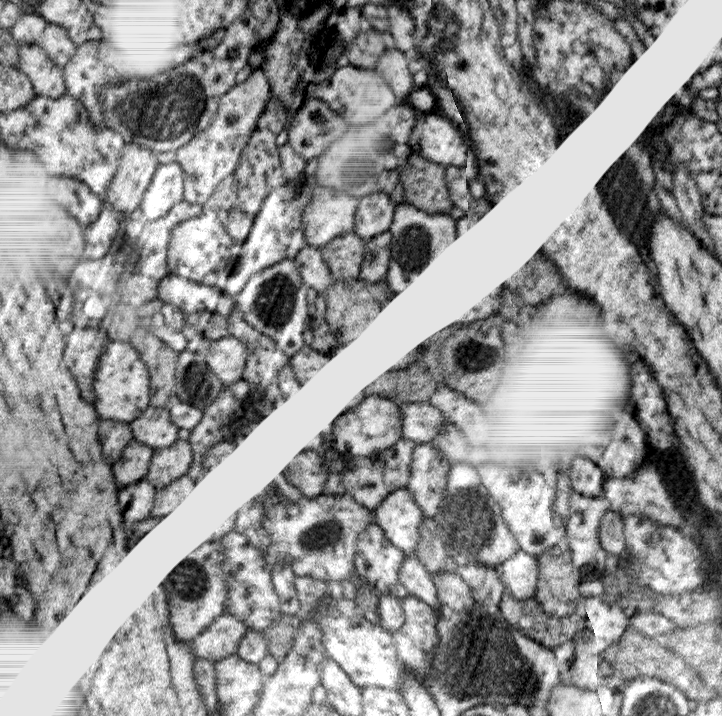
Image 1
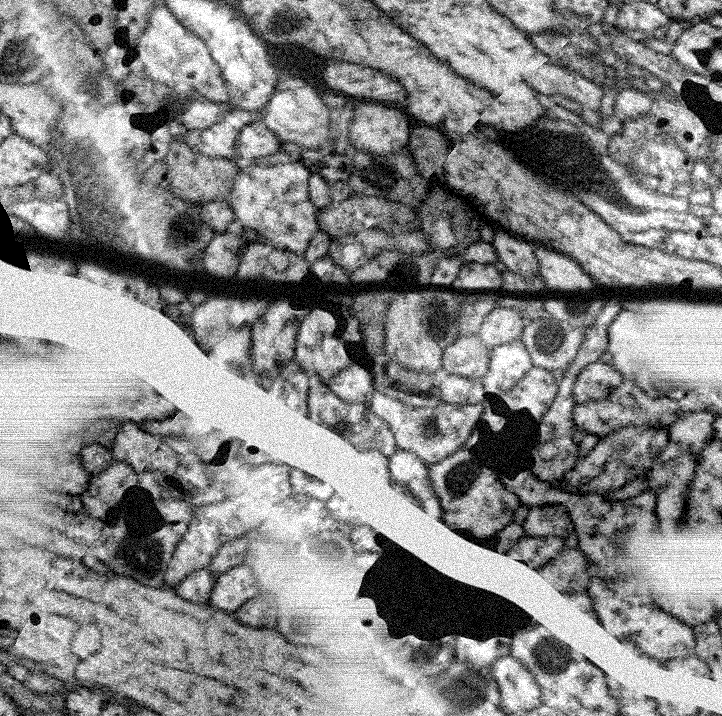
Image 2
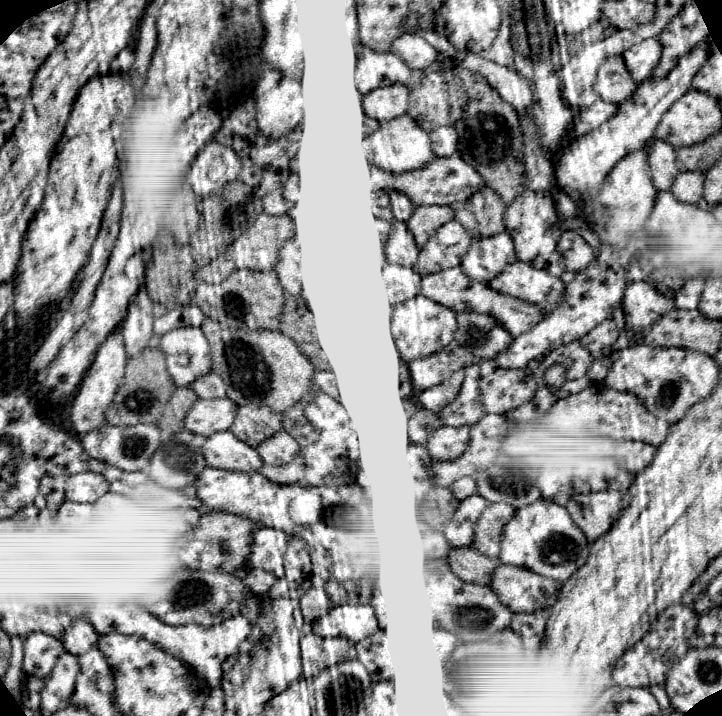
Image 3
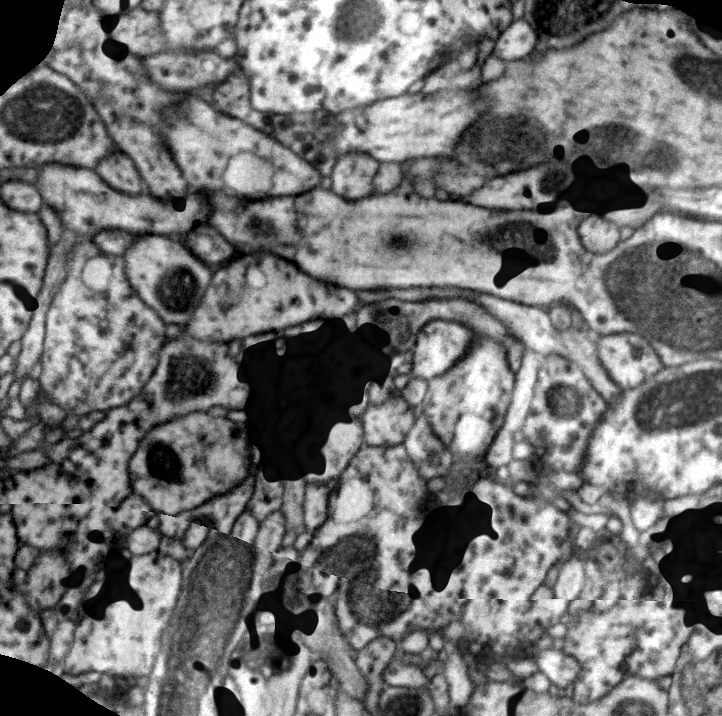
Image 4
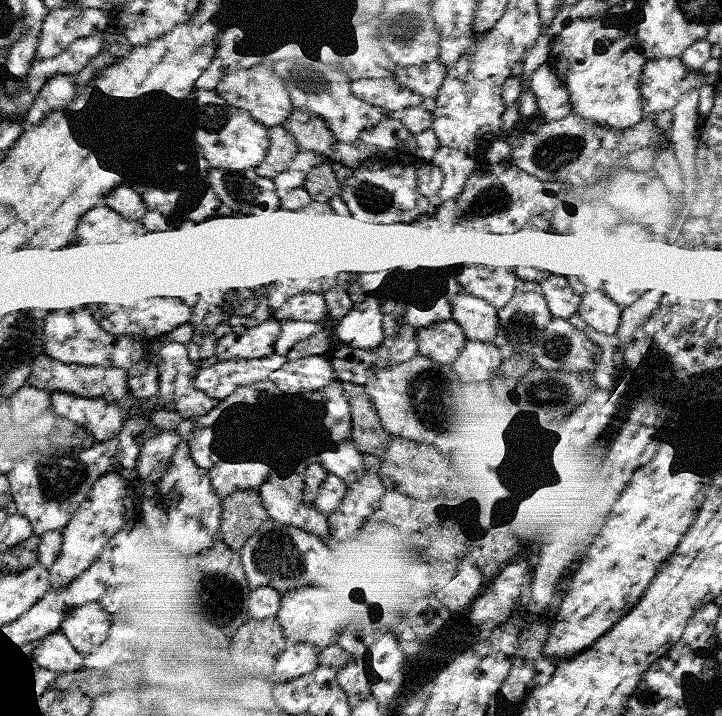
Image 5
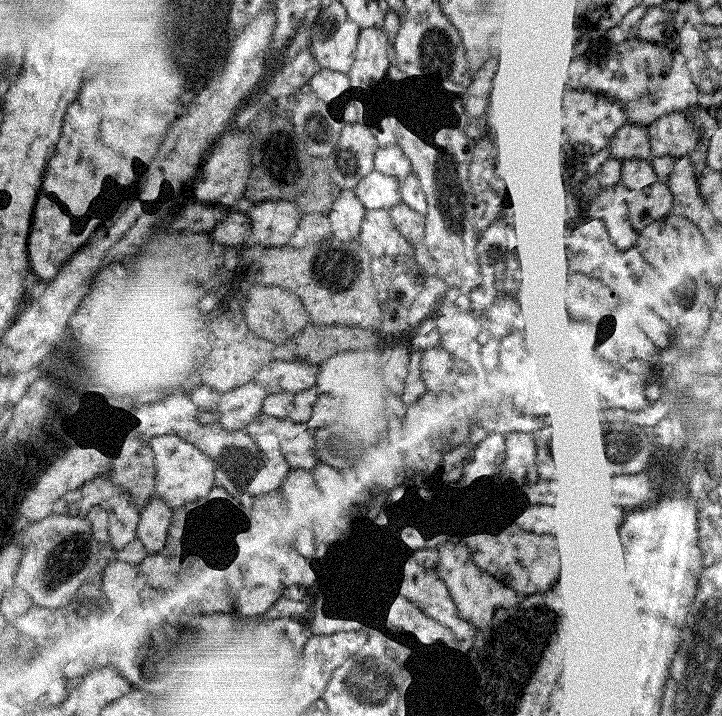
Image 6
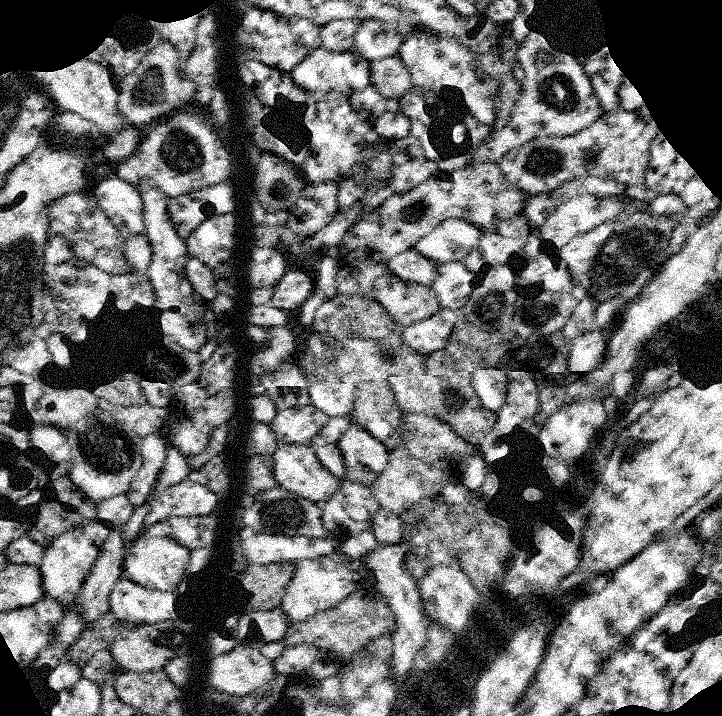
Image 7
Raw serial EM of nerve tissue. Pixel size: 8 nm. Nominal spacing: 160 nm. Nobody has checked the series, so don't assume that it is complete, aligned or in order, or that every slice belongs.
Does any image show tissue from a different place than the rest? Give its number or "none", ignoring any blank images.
4

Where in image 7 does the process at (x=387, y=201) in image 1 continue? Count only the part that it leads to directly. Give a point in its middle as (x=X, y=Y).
(x=428, y=336)

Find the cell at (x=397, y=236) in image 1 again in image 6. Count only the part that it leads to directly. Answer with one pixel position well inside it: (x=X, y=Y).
(x=273, y=221)

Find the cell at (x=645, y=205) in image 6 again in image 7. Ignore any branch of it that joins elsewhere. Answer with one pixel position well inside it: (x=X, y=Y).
(x=338, y=35)

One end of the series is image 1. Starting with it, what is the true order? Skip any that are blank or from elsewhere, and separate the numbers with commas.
1, 2, 3, 5, 6, 7

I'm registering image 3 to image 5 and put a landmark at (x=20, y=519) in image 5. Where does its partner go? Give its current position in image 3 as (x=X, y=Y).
(x=699, y=187)

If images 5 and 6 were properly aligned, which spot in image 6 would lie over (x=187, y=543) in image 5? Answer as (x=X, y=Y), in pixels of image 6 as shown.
(x=255, y=591)

